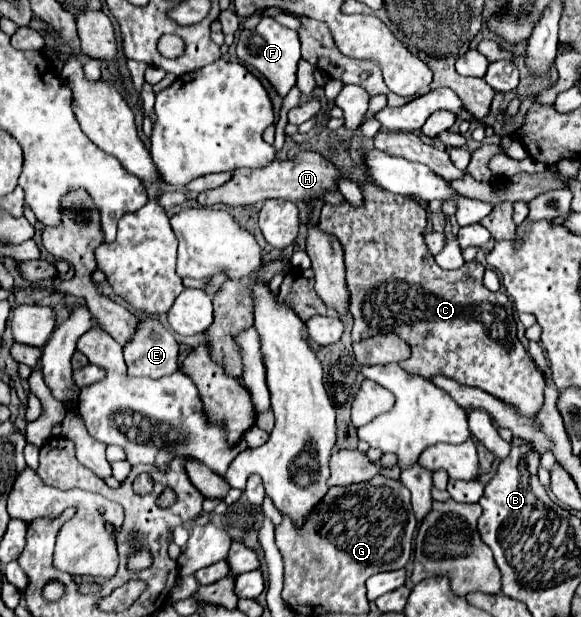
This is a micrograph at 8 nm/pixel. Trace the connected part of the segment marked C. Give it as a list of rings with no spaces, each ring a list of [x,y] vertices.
[[[365,184],[361,186],[363,190],[363,196],[365,196],[365,206],[357,208],[357,206],[351,206],[351,204],[343,204],[343,206],[331,206],[331,204],[325,204],[323,210],[321,210],[321,218],[319,218],[319,230],[321,232],[331,232],[335,234],[335,238],[341,242],[343,246],[343,254],[345,254],[345,266],[347,266],[347,286],[349,286],[349,292],[351,292],[351,316],[353,316],[353,342],[361,342],[365,338],[371,338],[371,336],[377,336],[377,334],[397,334],[401,336],[409,346],[411,346],[411,358],[405,360],[399,365],[405,368],[407,372],[411,374],[421,374],[421,376],[447,376],[447,378],[453,378],[461,384],[467,384],[467,386],[477,386],[477,388],[483,388],[485,392],[505,400],[507,404],[513,404],[521,414],[525,416],[531,416],[535,414],[541,404],[543,404],[543,388],[545,388],[545,380],[543,380],[543,372],[535,366],[535,362],[531,360],[529,352],[523,348],[523,344],[517,340],[517,334],[515,334],[515,320],[513,320],[513,304],[511,300],[503,294],[503,292],[491,292],[485,288],[483,284],[483,274],[485,274],[485,266],[479,264],[477,260],[473,262],[465,262],[459,270],[443,270],[433,254],[429,252],[427,244],[425,244],[425,226],[427,226],[427,212],[425,208],[415,200],[415,198],[409,198],[409,196],[399,196],[399,194],[391,194],[375,184]]]

